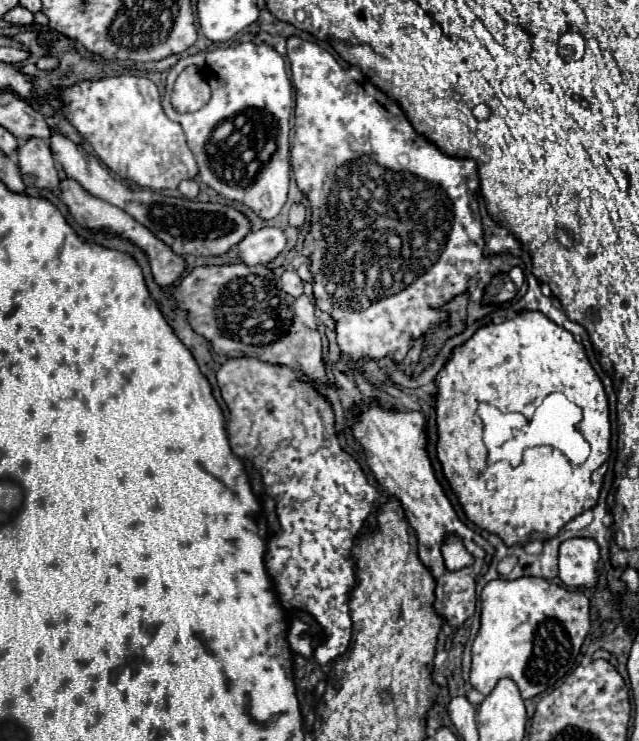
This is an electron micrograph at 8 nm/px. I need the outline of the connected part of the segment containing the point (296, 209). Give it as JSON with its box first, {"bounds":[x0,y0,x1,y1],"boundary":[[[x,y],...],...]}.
{"bounds":[289,206,305,230],"boundary":[[[291,206],[291,210],[289,210],[289,224],[293,228],[301,230],[303,222],[305,222],[305,206]]]}

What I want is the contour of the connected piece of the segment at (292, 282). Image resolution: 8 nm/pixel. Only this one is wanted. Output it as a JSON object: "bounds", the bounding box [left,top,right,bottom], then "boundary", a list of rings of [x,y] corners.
{"bounds":[281,270,303,298],"boundary":[[[293,270],[283,272],[281,282],[283,282],[283,284],[281,284],[281,288],[283,288],[289,296],[299,298],[299,296],[303,294],[303,280],[297,276],[297,272],[293,272]]]}

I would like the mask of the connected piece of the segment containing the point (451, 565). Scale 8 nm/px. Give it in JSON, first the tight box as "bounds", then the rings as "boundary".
{"bounds":[441,536,473,570],"boundary":[[[455,536],[447,538],[445,548],[441,548],[441,550],[443,550],[443,556],[445,556],[445,566],[447,566],[449,570],[461,570],[461,568],[473,564],[473,558],[471,558],[469,552],[463,548],[461,540],[457,540]]]}

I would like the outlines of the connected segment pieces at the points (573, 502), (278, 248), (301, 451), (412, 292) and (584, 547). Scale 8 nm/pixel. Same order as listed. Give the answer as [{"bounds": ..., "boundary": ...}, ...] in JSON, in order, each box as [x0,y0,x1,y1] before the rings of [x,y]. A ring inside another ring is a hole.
[{"bounds":[437,312,611,546],"boundary":[[[521,312],[513,320],[507,320],[503,324],[485,326],[477,330],[467,344],[459,346],[453,352],[451,362],[437,376],[437,386],[441,390],[437,396],[437,428],[439,428],[437,456],[441,460],[445,478],[449,480],[453,492],[463,504],[467,518],[473,524],[477,524],[487,532],[497,534],[507,546],[517,546],[517,544],[525,546],[527,542],[533,542],[533,540],[547,542],[555,538],[569,520],[597,506],[599,492],[603,488],[603,476],[605,476],[601,466],[611,456],[609,402],[597,372],[591,368],[585,356],[583,346],[573,340],[571,332],[557,326],[541,312]],[[529,388],[531,392],[535,392],[537,400],[545,400],[549,392],[563,392],[565,396],[569,396],[569,400],[573,400],[583,410],[583,422],[577,428],[591,444],[591,454],[585,464],[573,466],[565,456],[561,454],[555,456],[555,452],[551,452],[549,448],[541,448],[539,452],[525,452],[525,458],[519,466],[511,466],[509,462],[487,464],[487,456],[485,456],[487,448],[483,452],[481,418],[477,416],[477,404],[489,400],[495,408],[501,408],[501,412],[525,414],[525,392],[529,392]]]},{"bounds":[237,228,287,266],"boundary":[[[261,228],[249,232],[249,236],[237,244],[237,250],[247,266],[257,266],[275,260],[285,250],[285,244],[287,238],[281,228]]]},{"bounds":[217,358,377,664],"boundary":[[[235,358],[221,366],[217,382],[231,412],[227,424],[231,448],[239,458],[249,460],[255,470],[261,472],[267,494],[277,502],[281,530],[269,538],[265,554],[267,572],[273,578],[285,610],[307,610],[321,624],[325,638],[317,646],[313,658],[319,664],[327,664],[343,654],[351,640],[349,594],[357,584],[357,564],[351,556],[351,548],[365,518],[375,510],[377,488],[369,484],[359,462],[339,446],[333,404],[311,382],[301,380],[289,366],[269,364],[257,358]]]},{"bounds":[287,38,523,364],"boundary":[[[289,38],[287,40],[287,54],[291,62],[291,74],[293,74],[293,86],[295,86],[295,142],[291,148],[291,166],[297,180],[299,190],[307,196],[311,202],[311,230],[305,238],[303,254],[311,258],[311,272],[313,272],[313,294],[315,294],[315,306],[323,312],[327,312],[335,320],[335,332],[337,332],[337,344],[343,354],[349,356],[351,362],[359,362],[363,358],[367,360],[381,360],[391,358],[395,364],[401,364],[407,352],[411,350],[413,342],[423,338],[425,332],[437,326],[445,326],[449,322],[449,312],[443,310],[447,302],[451,302],[459,294],[469,294],[467,302],[467,324],[477,322],[483,318],[485,310],[481,306],[481,296],[485,292],[485,286],[491,282],[491,278],[497,272],[509,272],[515,264],[523,264],[521,258],[511,254],[485,254],[485,238],[483,238],[483,224],[479,216],[479,204],[477,204],[477,190],[479,190],[479,178],[477,178],[477,164],[475,160],[467,158],[451,158],[445,156],[435,144],[419,136],[409,120],[405,118],[403,110],[395,100],[385,96],[379,88],[369,84],[369,78],[359,72],[359,68],[341,68],[339,62],[321,46],[301,40],[301,38]]]},{"bounds":[559,538,599,590],"boundary":[[[573,538],[559,548],[559,578],[569,588],[595,590],[599,580],[599,546],[589,538]]]}]

